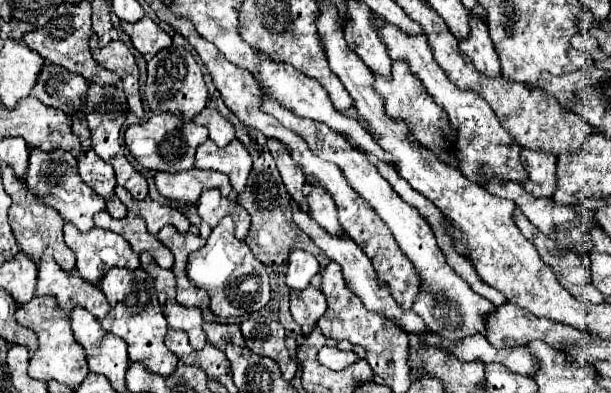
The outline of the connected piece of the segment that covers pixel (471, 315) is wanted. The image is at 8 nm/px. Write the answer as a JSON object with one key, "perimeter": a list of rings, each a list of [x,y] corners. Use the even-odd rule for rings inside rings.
{"perimeter":[[[263,96],[261,110],[265,114],[271,114],[273,118],[277,118],[285,128],[301,134],[301,138],[305,138],[309,150],[313,150],[319,158],[337,164],[341,168],[341,172],[345,174],[349,186],[353,186],[353,190],[365,202],[369,202],[369,206],[389,226],[397,244],[409,256],[409,260],[415,266],[415,272],[421,278],[421,290],[419,290],[419,296],[415,298],[411,310],[415,314],[419,314],[425,320],[425,324],[429,324],[429,330],[433,330],[435,334],[441,334],[443,338],[449,338],[451,342],[467,338],[469,334],[483,334],[485,336],[485,314],[489,314],[489,310],[493,310],[495,306],[487,298],[475,294],[471,290],[471,286],[453,268],[447,266],[429,224],[419,216],[419,212],[413,206],[409,206],[407,202],[403,202],[397,196],[397,192],[389,186],[389,182],[383,180],[381,174],[377,172],[377,168],[367,160],[367,156],[361,150],[357,150],[355,146],[351,146],[345,136],[337,134],[327,124],[295,116],[291,110],[285,110],[283,106],[279,106],[275,100],[271,100],[267,96]]]}

